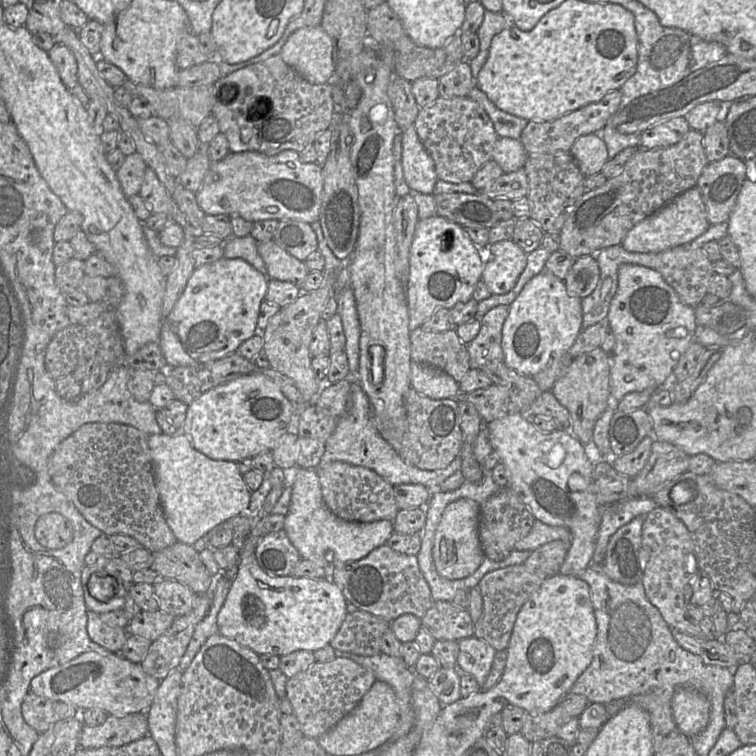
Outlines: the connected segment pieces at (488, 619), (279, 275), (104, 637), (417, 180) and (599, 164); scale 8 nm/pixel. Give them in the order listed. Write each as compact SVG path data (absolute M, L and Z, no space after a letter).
M525 564L511 565L485 574L478 584L483 598L483 612L474 622L474 635L497 651L507 649L519 611L544 579L530 572Z
M272 239L257 242L257 249L270 279L290 281L297 287L301 287L309 273L305 262L290 255Z
M89 610L87 612L87 633L93 642L112 653L119 653L128 637L125 628L108 625L101 620L100 614Z
M414 124L401 132L404 179L412 191L432 194L438 181L434 161L421 143Z
M596 133L577 138L570 153L585 177L600 173L609 159L606 144Z

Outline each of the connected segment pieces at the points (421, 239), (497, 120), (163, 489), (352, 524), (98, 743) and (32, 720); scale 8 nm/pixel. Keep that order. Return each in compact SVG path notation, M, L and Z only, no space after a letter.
M435 215L417 222L409 265L406 297L411 333L421 327L437 309L452 309L457 303L470 300L476 283L481 279L485 263L462 225Z
M476 85L472 87L468 97L478 102L484 108L492 120L495 131L499 137L520 138L523 129L529 122L527 119L499 109Z
M181 431L174 435L164 433L150 435L148 437L148 446L160 504L166 522L177 541L194 545L217 525L247 512L251 491L244 482L243 475L240 473L236 462L214 460L207 457L196 450L192 446L189 437Z
M298 468L283 529L303 559L330 569L365 557L375 548L386 544L394 532L393 522L390 520L346 521L332 513L323 500L315 468Z
M132 713L124 717L108 715L99 726L84 725L79 747L96 749L100 747L119 747L141 739L149 732L146 713Z
M29 691L22 703L25 722L39 734L46 732L56 722L77 717L80 711L64 702L53 701Z

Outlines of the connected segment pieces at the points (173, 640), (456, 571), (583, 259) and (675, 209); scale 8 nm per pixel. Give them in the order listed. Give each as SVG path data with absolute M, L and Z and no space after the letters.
M196 594L192 610L175 618L170 628L152 641L140 666L148 675L163 680L173 669L178 669L180 660L191 640L194 629L210 609L208 594Z
M460 498L448 504L437 527L432 550L437 572L449 580L463 579L481 565L485 554L479 537L480 505L470 498Z
M584 255L577 258L564 279L569 295L586 298L596 289L600 269L595 256Z
M696 186L676 196L661 209L636 224L628 231L621 246L629 252L661 253L669 248L689 244L709 226L705 205Z

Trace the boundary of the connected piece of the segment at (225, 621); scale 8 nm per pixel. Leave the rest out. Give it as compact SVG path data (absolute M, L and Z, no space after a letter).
M255 551L238 560L237 573L232 579L229 593L217 615L218 632L250 648L258 655L284 656L297 650L314 652L328 645L348 613L346 610L347 600L342 591L330 578L311 579L292 575L268 575L259 567Z

